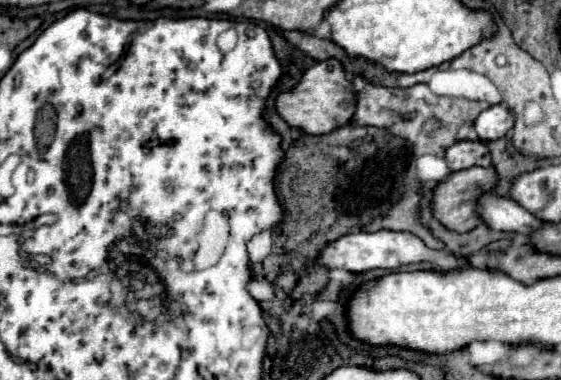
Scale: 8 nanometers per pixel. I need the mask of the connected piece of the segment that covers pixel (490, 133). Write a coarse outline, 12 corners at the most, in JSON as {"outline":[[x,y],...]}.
{"outline":[[489,106],[475,120],[483,142],[503,138],[513,126],[513,112]]}

